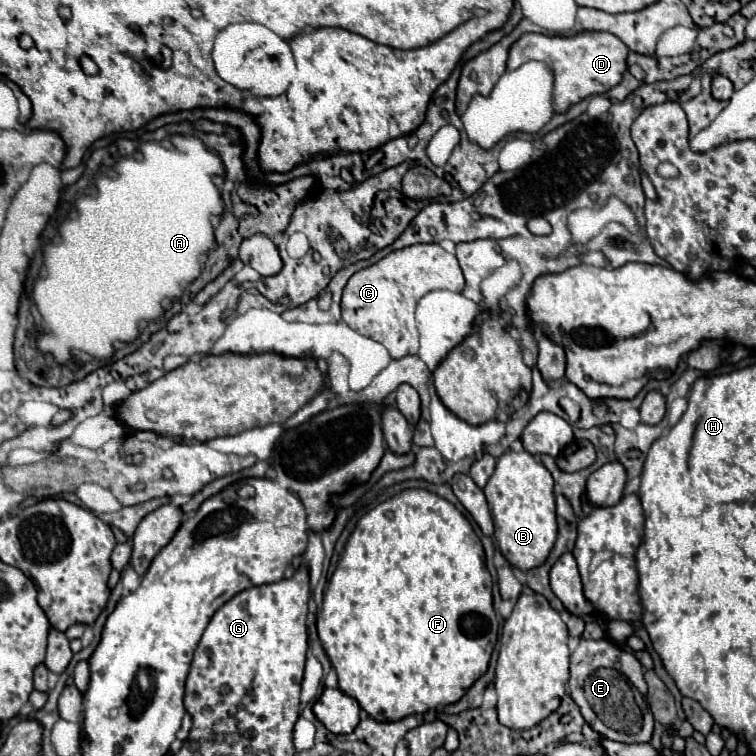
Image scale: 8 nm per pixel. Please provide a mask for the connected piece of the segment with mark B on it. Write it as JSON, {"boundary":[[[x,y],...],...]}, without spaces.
{"boundary":[[[506,450],[498,462],[496,470],[484,486],[484,494],[494,518],[494,540],[502,556],[520,570],[530,570],[540,566],[554,542],[556,542],[556,506],[554,506],[554,478],[526,450],[514,452]]]}

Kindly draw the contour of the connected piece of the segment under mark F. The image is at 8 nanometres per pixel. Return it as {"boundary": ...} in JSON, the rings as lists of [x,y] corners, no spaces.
{"boundary":[[[414,488],[414,490],[402,490],[400,494],[388,498],[386,502],[378,504],[376,508],[372,508],[370,512],[366,512],[354,532],[350,534],[344,554],[326,586],[326,594],[324,594],[324,604],[322,610],[318,614],[318,634],[320,634],[320,642],[334,666],[334,670],[338,672],[338,686],[342,692],[346,692],[348,696],[356,698],[358,704],[378,722],[388,722],[392,718],[404,718],[408,714],[424,714],[430,708],[436,706],[444,706],[450,702],[458,702],[464,692],[486,672],[494,644],[496,644],[496,634],[498,634],[498,620],[492,608],[492,592],[486,586],[486,580],[490,580],[490,574],[486,570],[484,564],[484,548],[480,538],[476,536],[472,524],[468,522],[468,518],[448,500],[444,500],[442,496],[428,492],[424,488]]]}

